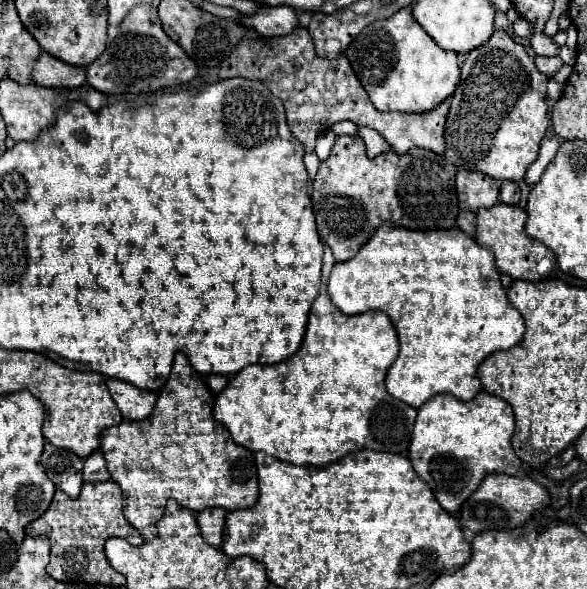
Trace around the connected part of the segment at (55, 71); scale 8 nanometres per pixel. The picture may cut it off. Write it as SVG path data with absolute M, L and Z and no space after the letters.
M41 51L35 67L33 67L33 81L43 87L81 87L85 83L85 69L73 67L55 59L47 51Z

